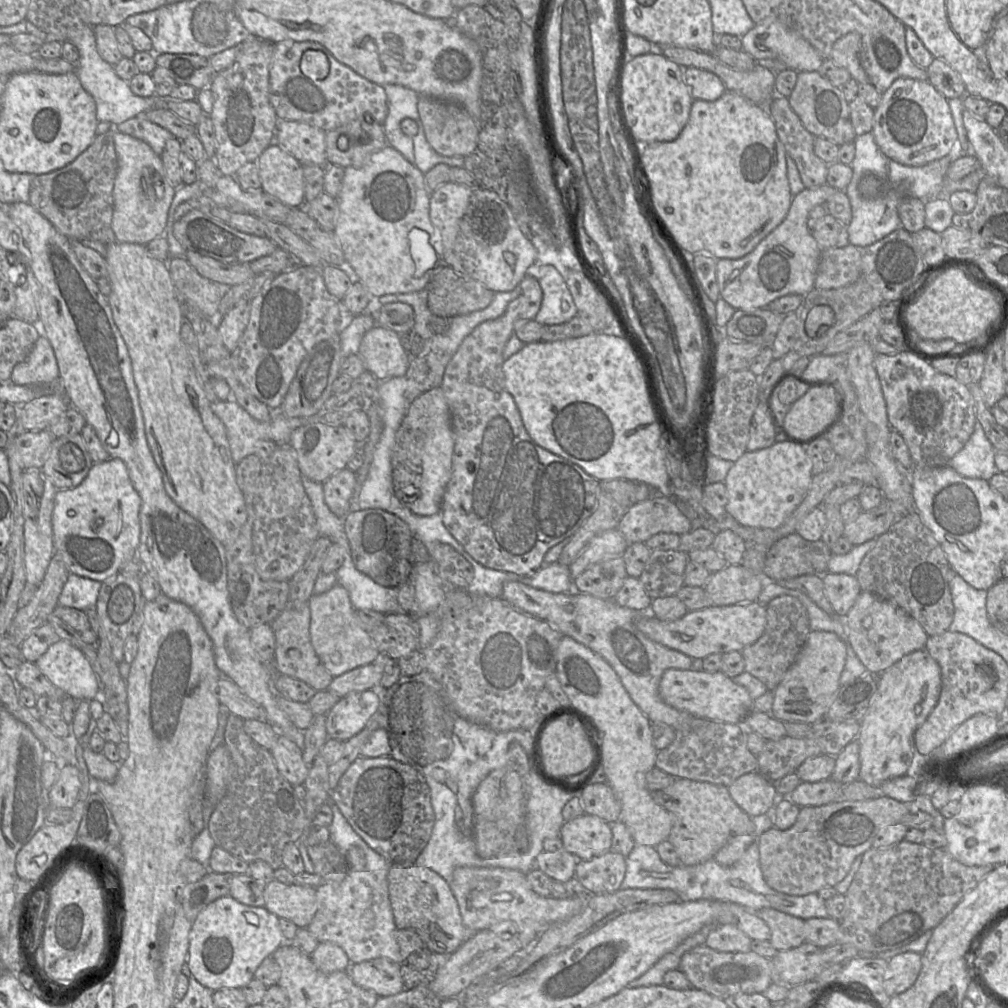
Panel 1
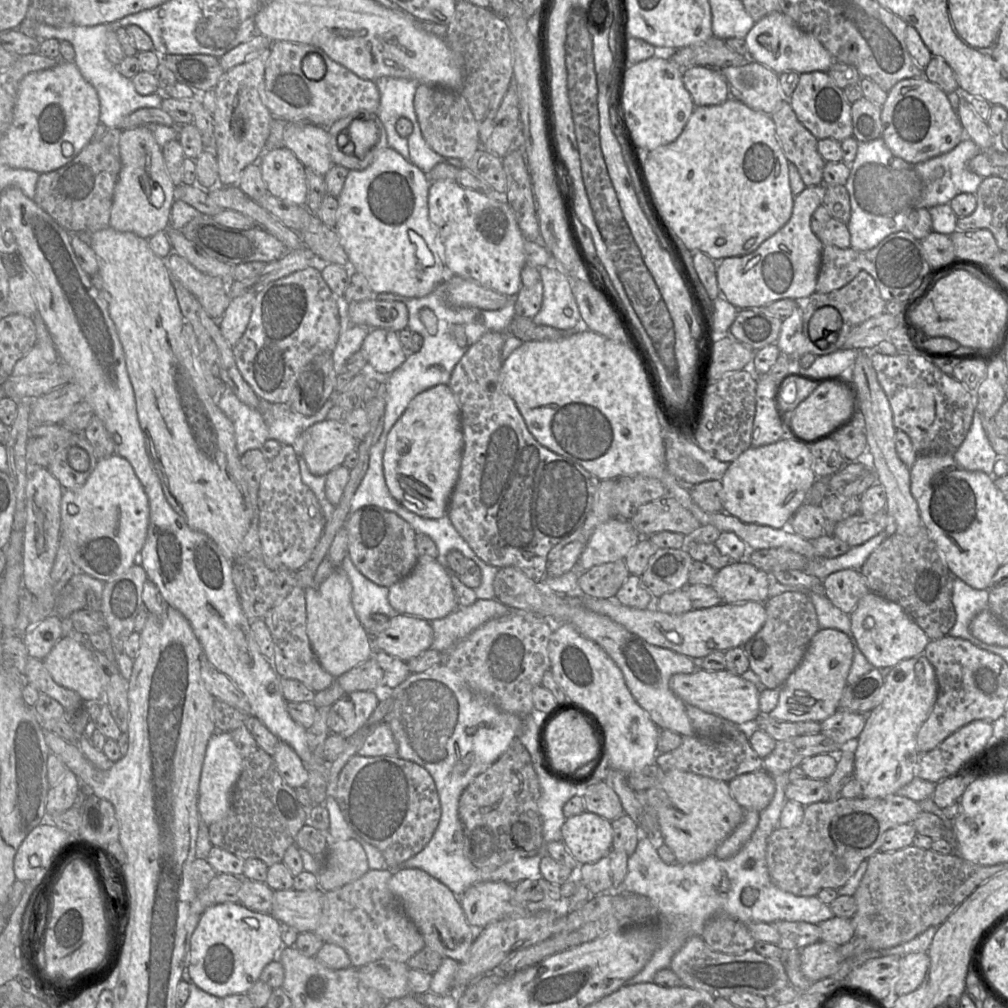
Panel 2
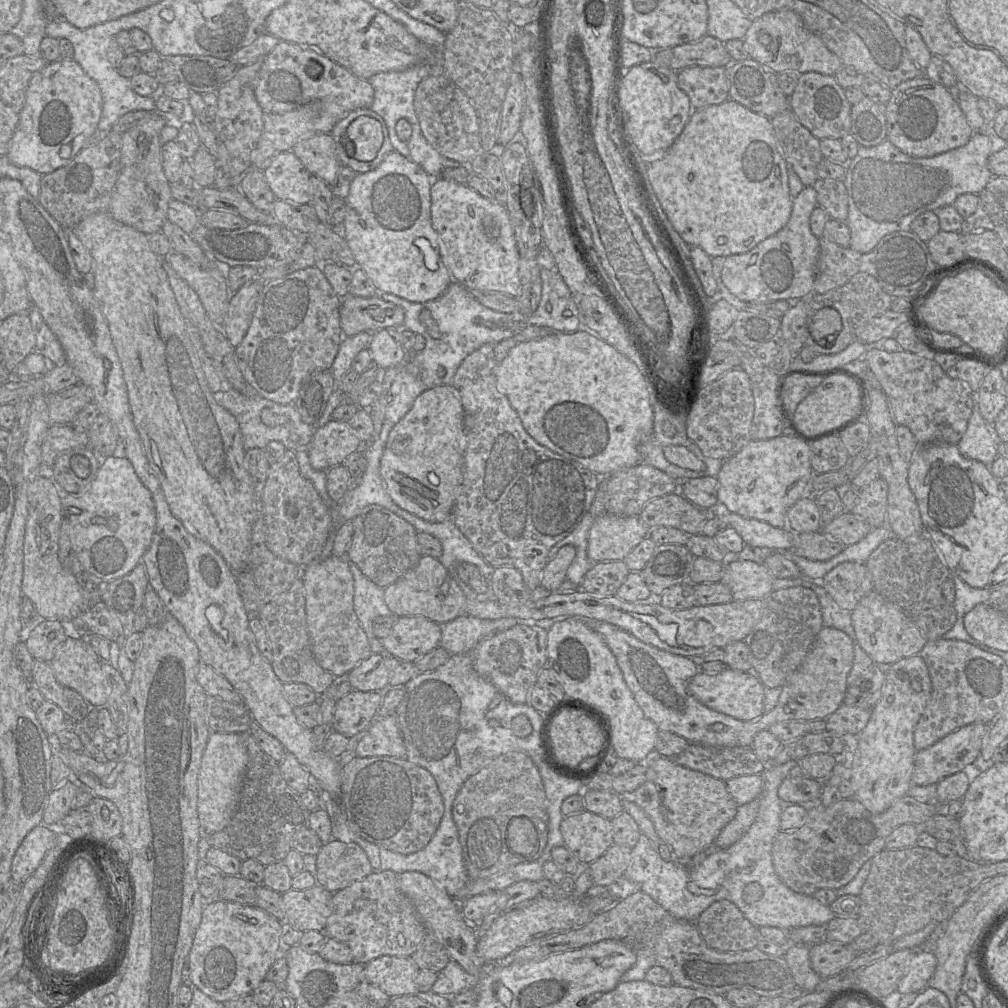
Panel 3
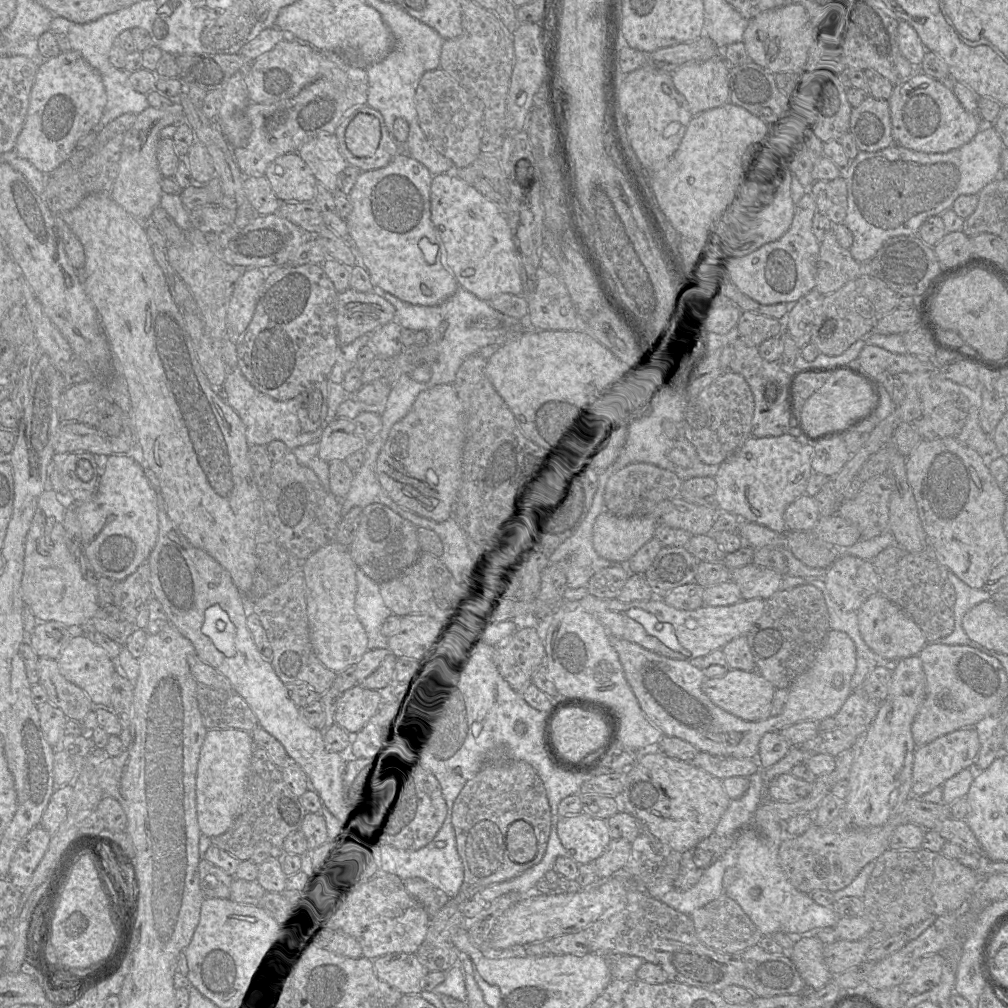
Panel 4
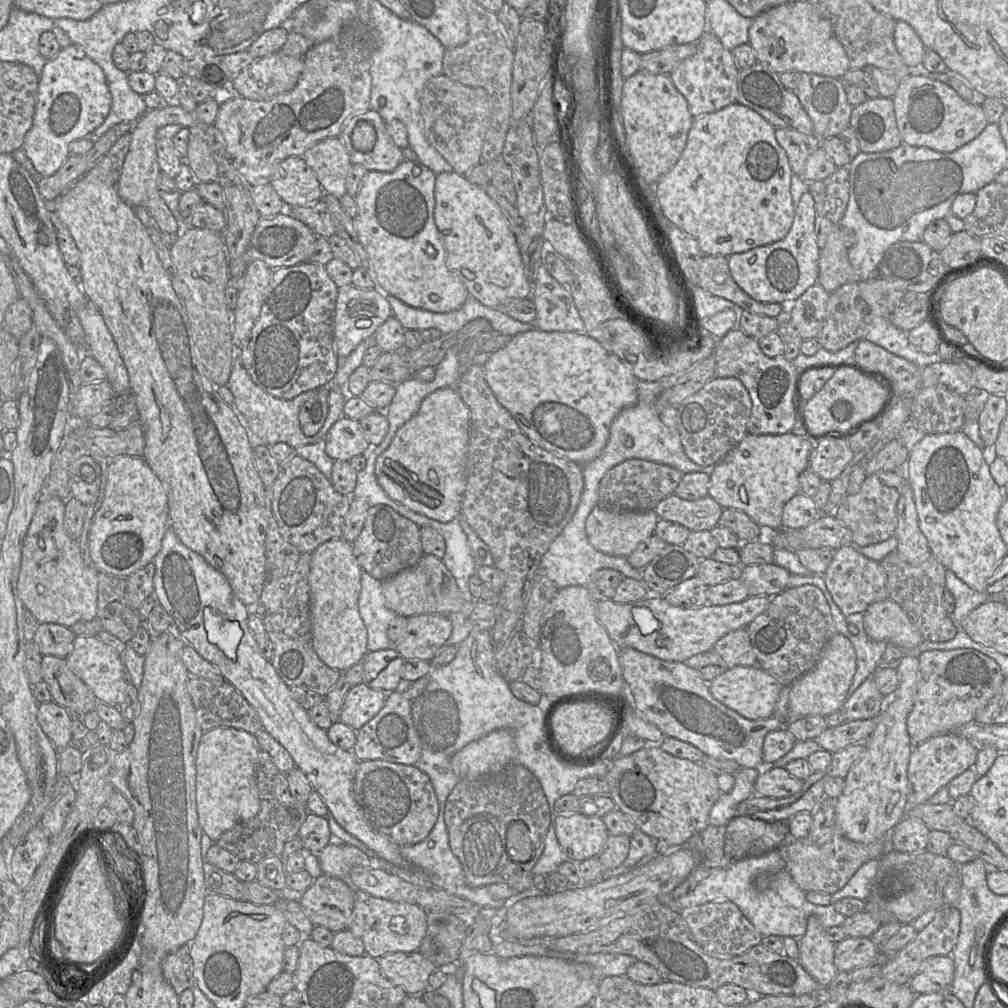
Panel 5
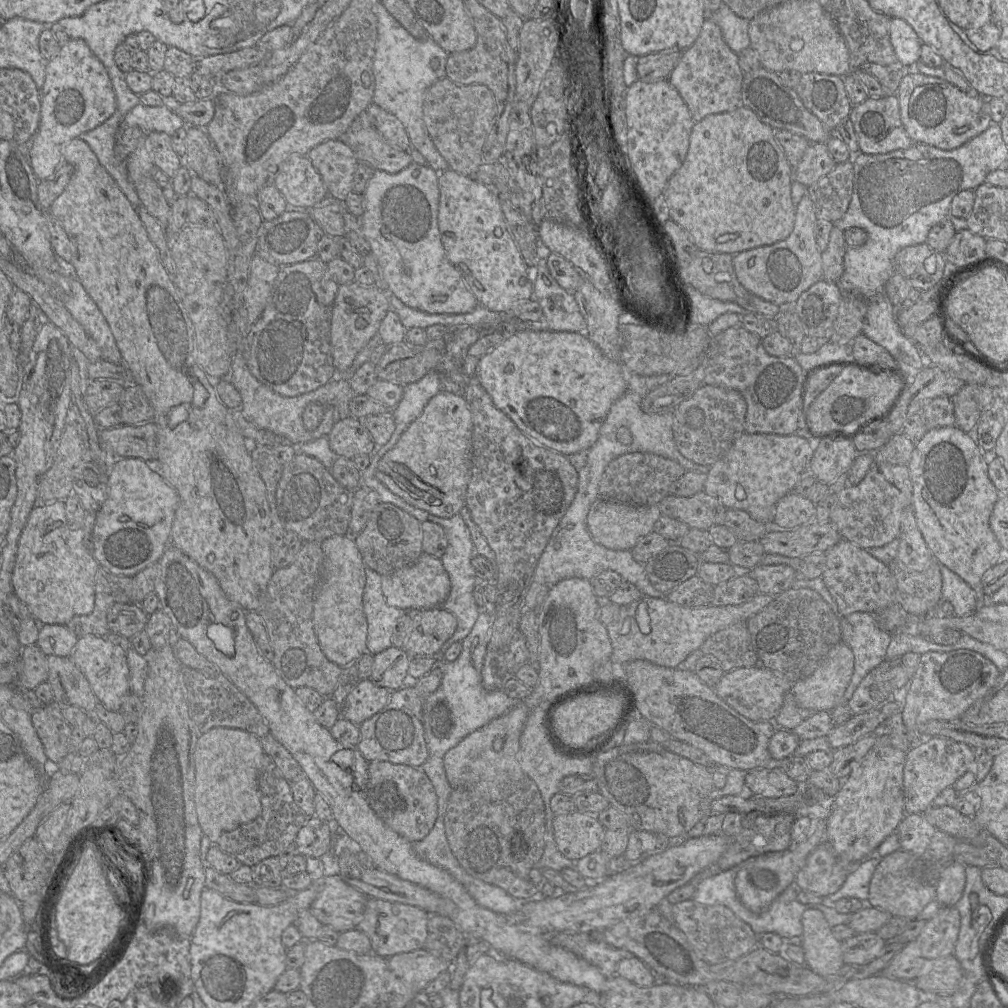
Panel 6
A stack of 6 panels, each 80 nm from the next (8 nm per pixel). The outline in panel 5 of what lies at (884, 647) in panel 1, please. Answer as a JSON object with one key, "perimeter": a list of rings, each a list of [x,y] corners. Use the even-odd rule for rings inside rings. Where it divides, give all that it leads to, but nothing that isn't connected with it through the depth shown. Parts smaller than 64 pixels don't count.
{"perimeter":[[[889,598],[871,604],[863,615],[865,631],[875,641],[913,648],[924,640],[903,609]]]}

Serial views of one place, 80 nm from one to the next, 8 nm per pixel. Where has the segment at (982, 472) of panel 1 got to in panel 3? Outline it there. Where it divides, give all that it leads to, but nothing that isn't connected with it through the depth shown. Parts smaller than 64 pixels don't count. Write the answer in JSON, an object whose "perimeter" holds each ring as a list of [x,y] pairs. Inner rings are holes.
{"perimeter":[[[978,404],[974,405],[966,431],[957,446],[963,456],[986,464],[991,471],[991,463],[998,456],[998,439],[993,425],[981,416]]]}

